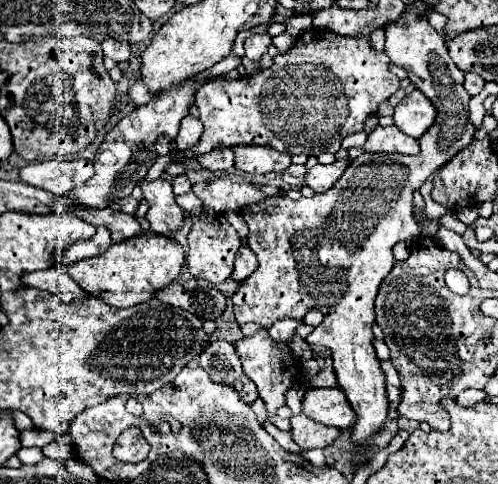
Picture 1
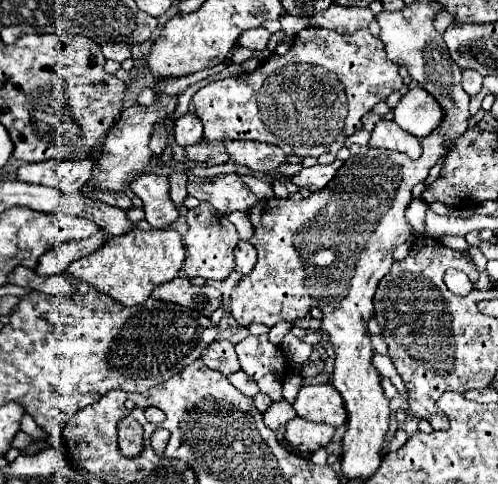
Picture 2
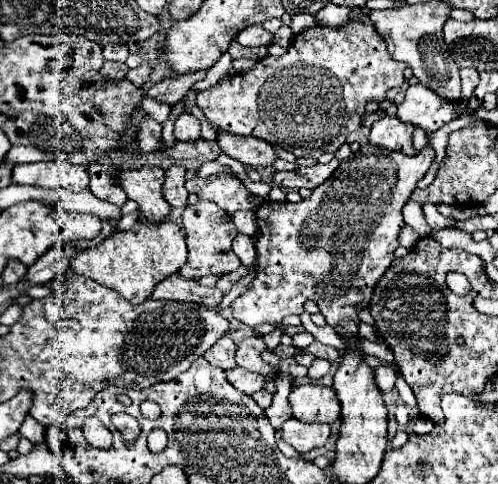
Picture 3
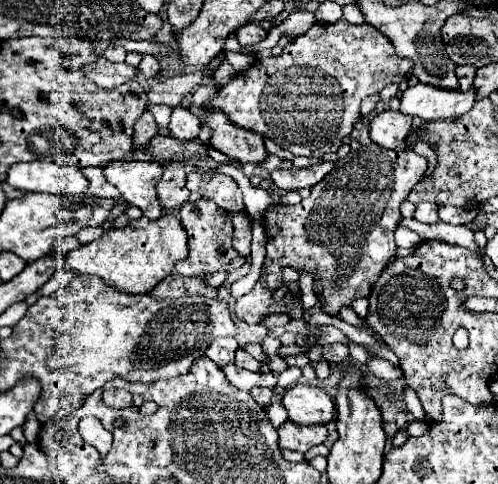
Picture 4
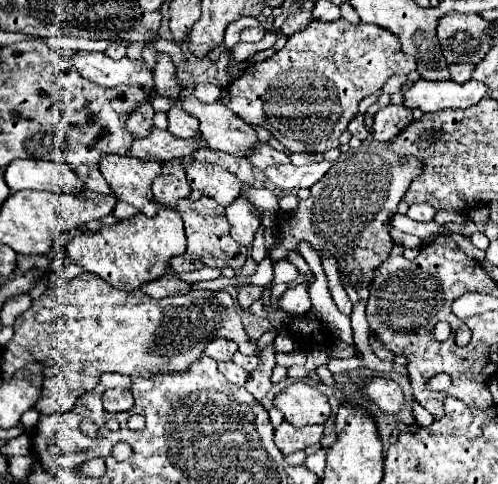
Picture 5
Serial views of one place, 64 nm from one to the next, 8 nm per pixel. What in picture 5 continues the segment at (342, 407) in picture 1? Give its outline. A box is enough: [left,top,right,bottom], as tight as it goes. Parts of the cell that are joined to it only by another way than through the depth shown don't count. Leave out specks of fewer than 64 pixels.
[272,382,330,428]

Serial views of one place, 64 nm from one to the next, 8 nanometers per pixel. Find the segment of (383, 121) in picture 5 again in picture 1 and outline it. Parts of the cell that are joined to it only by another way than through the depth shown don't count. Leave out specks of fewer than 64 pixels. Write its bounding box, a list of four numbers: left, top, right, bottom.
[364,124,420,156]

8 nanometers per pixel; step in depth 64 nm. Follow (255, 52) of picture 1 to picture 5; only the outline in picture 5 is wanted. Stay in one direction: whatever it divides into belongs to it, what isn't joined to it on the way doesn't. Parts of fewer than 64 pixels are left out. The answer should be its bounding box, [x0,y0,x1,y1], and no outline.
[240,26,264,42]

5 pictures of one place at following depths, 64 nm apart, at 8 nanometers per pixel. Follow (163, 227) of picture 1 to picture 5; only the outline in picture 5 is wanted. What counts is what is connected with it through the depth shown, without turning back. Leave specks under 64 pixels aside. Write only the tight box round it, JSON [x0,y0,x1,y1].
[100,156,160,216]

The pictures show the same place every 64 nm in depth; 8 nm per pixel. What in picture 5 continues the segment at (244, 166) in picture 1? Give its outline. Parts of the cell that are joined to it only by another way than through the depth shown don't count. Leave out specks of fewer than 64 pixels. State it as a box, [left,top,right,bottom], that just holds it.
[180,96,258,156]

